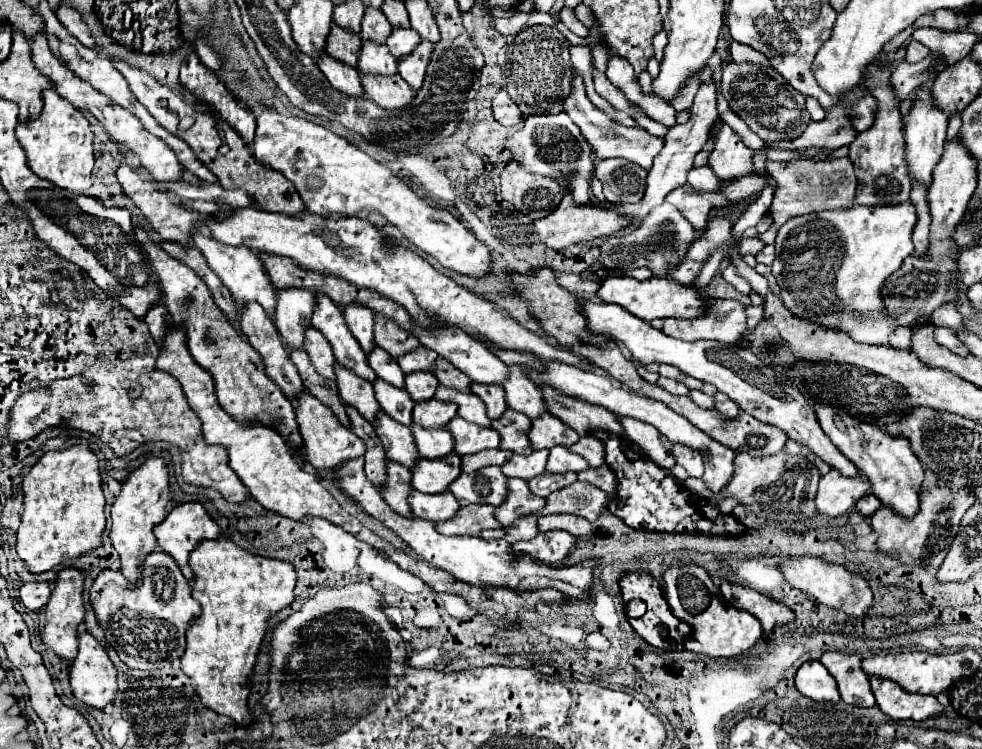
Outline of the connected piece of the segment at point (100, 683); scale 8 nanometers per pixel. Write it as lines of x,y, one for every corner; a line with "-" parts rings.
78,633
78,655
70,665
70,685
78,701
104,709
118,691
116,667
104,647
88,633

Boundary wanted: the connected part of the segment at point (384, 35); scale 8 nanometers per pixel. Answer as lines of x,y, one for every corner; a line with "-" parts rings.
368,7
366,15
362,19
360,37
364,41
372,41
372,43
386,43
390,33
392,33
392,25
384,17
384,13
382,11
372,11
372,7

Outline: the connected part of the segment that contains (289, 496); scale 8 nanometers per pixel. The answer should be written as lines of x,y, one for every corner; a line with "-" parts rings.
178,329
168,331
168,335
164,337
164,345
160,345
160,347
162,347
162,353
156,359
156,367
160,371
166,371
166,373
174,375
180,381
180,385
184,387
184,393
188,397
190,407
202,419
204,441
208,445
222,445
222,447
228,449
230,467
240,477
240,481
248,487
250,495
260,505
264,505
264,509
276,511
280,515
296,519
296,521
302,519
304,515
314,515
314,517
328,519
330,523
340,525
342,529
352,533
356,539
360,539
360,541
368,543
370,547
386,553
396,565
400,565
400,569
404,569
404,571
408,571
408,573
412,573
420,579
422,579
422,573
438,573
438,569
432,567
430,563
422,561
420,557
416,557
408,551
402,551
402,549
390,545
388,541
378,537
374,531
370,531
362,521
358,521
354,515
350,515
334,499
334,495
322,485
318,475
304,471
302,465
294,461
291,449
284,443
284,439
280,437
280,433
276,429
260,427
260,423
252,423
252,427
244,427
244,425
236,423
228,413
224,413
222,407
216,403
212,377
208,375
208,371
204,371
192,359
192,355
188,355
188,347
184,347
184,331
178,331

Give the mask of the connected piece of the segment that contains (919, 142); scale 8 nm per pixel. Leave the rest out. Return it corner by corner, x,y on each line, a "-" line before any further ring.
924,89
918,93
916,103
912,105
908,119
904,121
904,141
906,141
906,165
908,165
908,175
912,183
920,183
924,187
930,185
932,179
932,169
940,161
944,153
944,143
946,143
946,127
948,127
948,117
932,107
932,97
930,91

